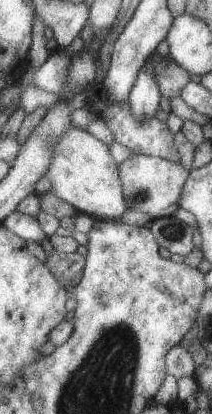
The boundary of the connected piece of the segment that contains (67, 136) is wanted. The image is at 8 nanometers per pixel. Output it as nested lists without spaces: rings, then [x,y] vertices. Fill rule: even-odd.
[[[72,123],[54,142],[50,166],[46,168],[44,177],[50,180],[50,188],[52,188],[50,192],[56,198],[93,218],[119,221],[122,214],[130,210],[130,206],[126,206],[124,202],[118,164],[110,155],[108,145],[87,131],[76,128]]]

